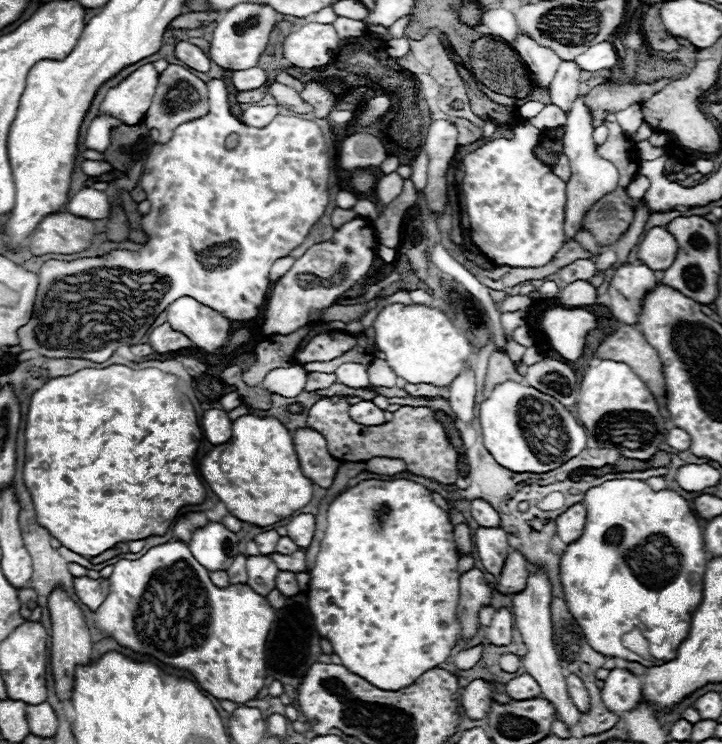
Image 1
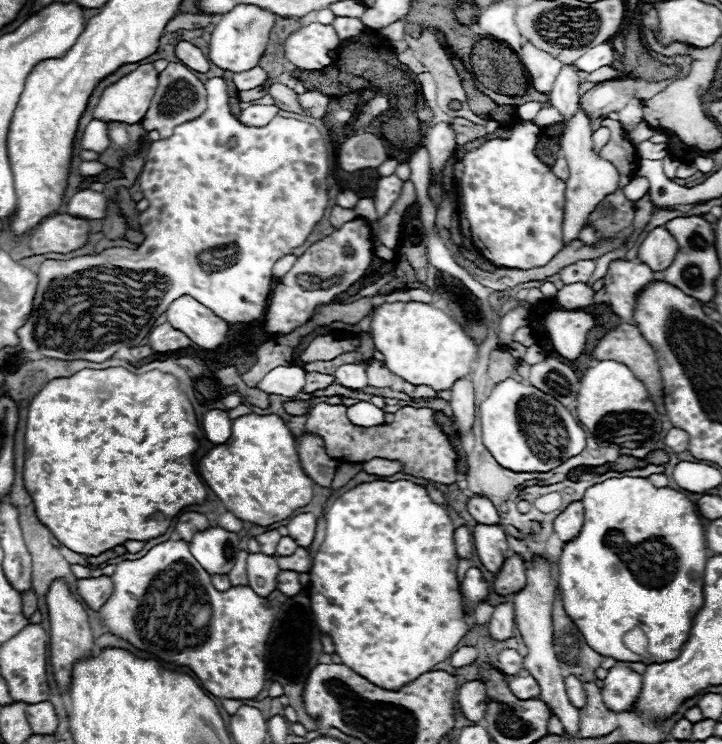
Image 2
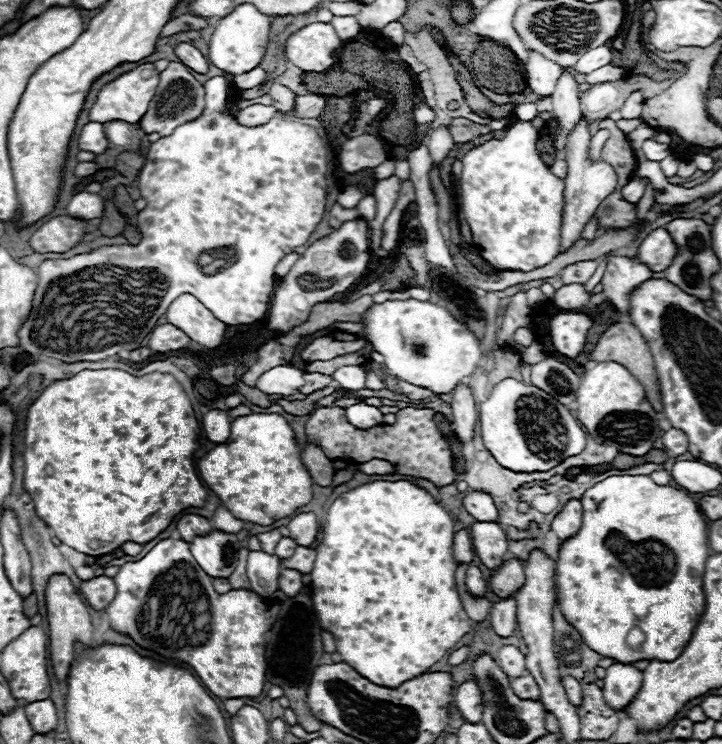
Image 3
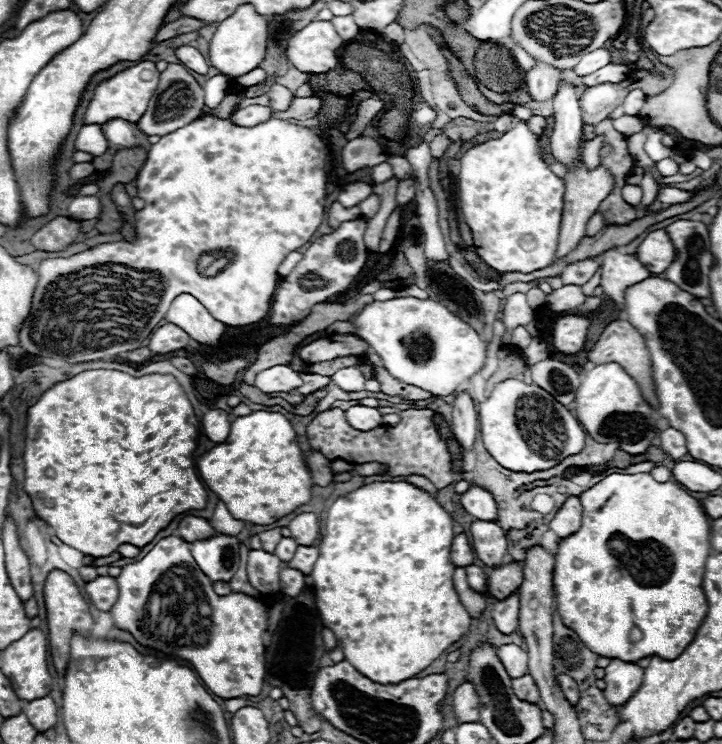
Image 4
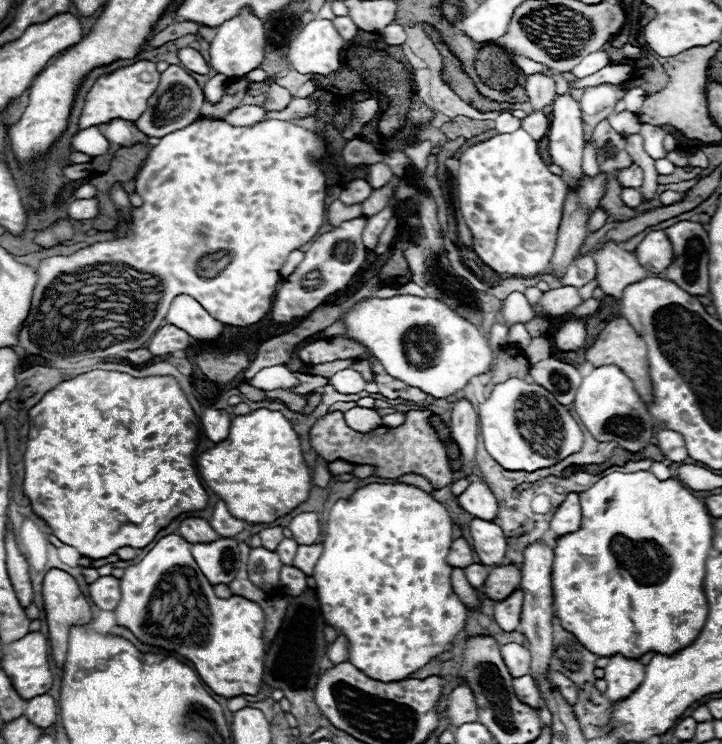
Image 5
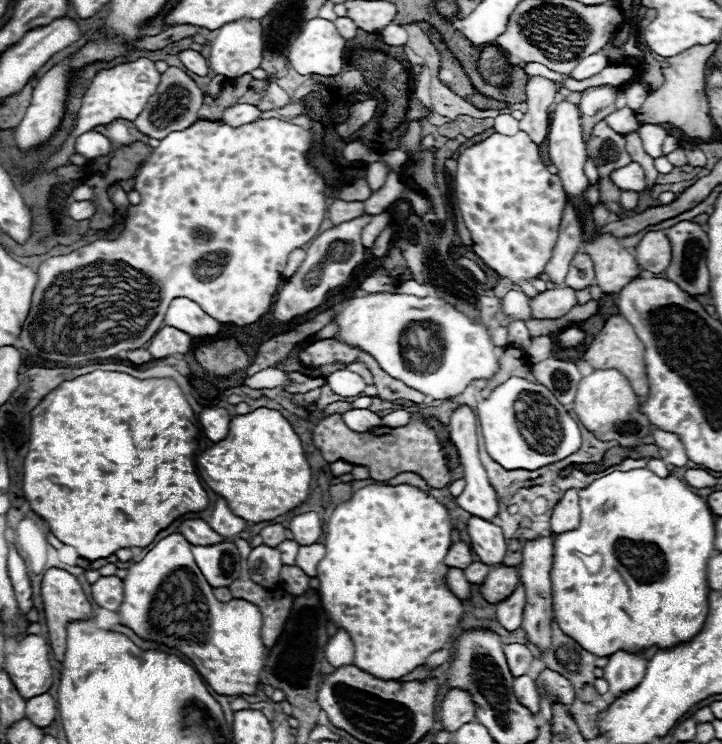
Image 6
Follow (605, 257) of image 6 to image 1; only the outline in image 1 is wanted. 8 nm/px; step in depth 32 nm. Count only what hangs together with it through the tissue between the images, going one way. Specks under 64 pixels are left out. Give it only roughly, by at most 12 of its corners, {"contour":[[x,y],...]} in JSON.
{"contour":[[640,264],[616,270],[610,312],[638,328],[644,296],[656,288],[654,272]]}

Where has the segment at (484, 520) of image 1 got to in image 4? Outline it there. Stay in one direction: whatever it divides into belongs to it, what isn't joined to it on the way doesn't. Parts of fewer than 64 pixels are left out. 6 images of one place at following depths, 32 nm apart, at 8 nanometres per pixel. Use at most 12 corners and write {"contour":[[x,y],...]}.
{"contour":[[472,486],[462,506],[476,520],[494,522],[498,508],[492,494]]}

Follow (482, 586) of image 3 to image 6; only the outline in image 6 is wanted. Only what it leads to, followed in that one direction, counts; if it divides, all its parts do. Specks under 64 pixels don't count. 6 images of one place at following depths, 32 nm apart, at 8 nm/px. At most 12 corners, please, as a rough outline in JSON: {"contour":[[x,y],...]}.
{"contour":[[472,562],[464,570],[470,584],[482,584],[492,566]]}

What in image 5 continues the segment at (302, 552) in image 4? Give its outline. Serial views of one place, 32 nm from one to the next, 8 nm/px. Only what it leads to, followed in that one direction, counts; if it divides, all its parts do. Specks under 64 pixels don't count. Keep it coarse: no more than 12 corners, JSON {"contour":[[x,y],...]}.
{"contour":[[320,544],[298,546],[292,566],[312,576]]}

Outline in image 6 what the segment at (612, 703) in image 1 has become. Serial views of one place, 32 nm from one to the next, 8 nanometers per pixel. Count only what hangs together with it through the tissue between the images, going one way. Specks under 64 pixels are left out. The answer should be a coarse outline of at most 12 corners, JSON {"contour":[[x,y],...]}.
{"contour":[[614,652],[604,666],[608,694],[636,688],[646,670],[644,654]]}

